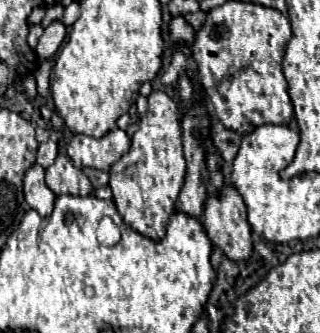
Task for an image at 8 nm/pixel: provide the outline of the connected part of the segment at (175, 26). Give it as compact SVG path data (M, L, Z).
M182 16L172 18L172 22L170 22L170 36L172 36L174 44L180 42L180 40L184 40L190 46L194 42L194 30L186 24L186 20Z

